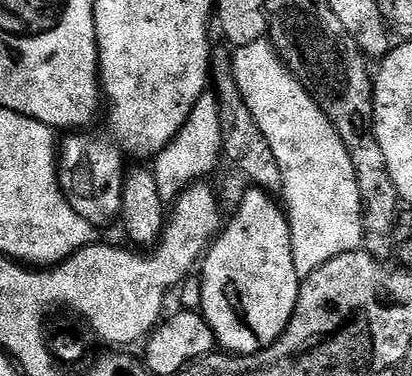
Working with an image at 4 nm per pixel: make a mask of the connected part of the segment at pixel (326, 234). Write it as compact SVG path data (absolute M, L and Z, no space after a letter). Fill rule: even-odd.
M268 40L242 45L234 53L237 54L232 54L231 60L239 91L243 91L243 99L255 123L259 123L259 131L263 131L267 143L271 143L271 151L275 151L275 163L279 163L279 171L283 171L283 205L293 230L295 271L304 279L323 267L323 263L344 253L358 252L362 248L365 232L361 222L361 200L355 167L351 167L351 155L347 147L343 147L343 139L339 139L325 112L317 106L309 90L283 64L281 56Z

